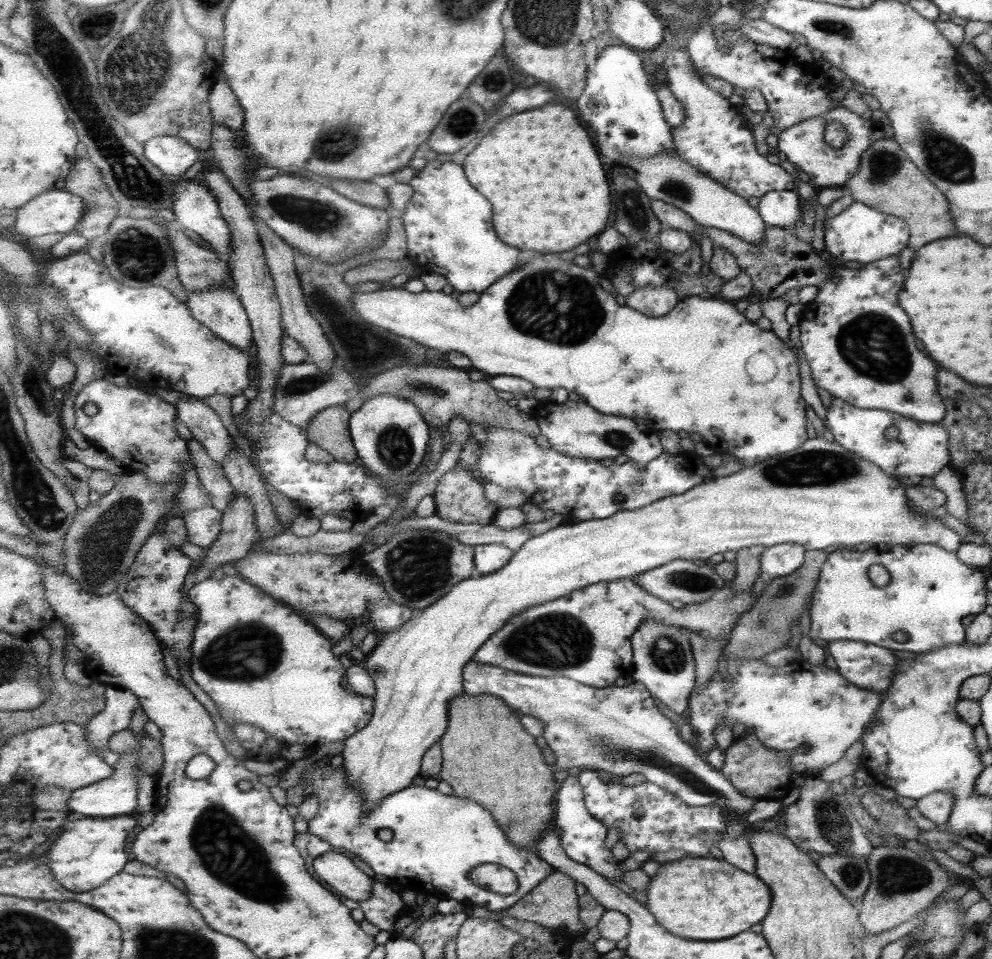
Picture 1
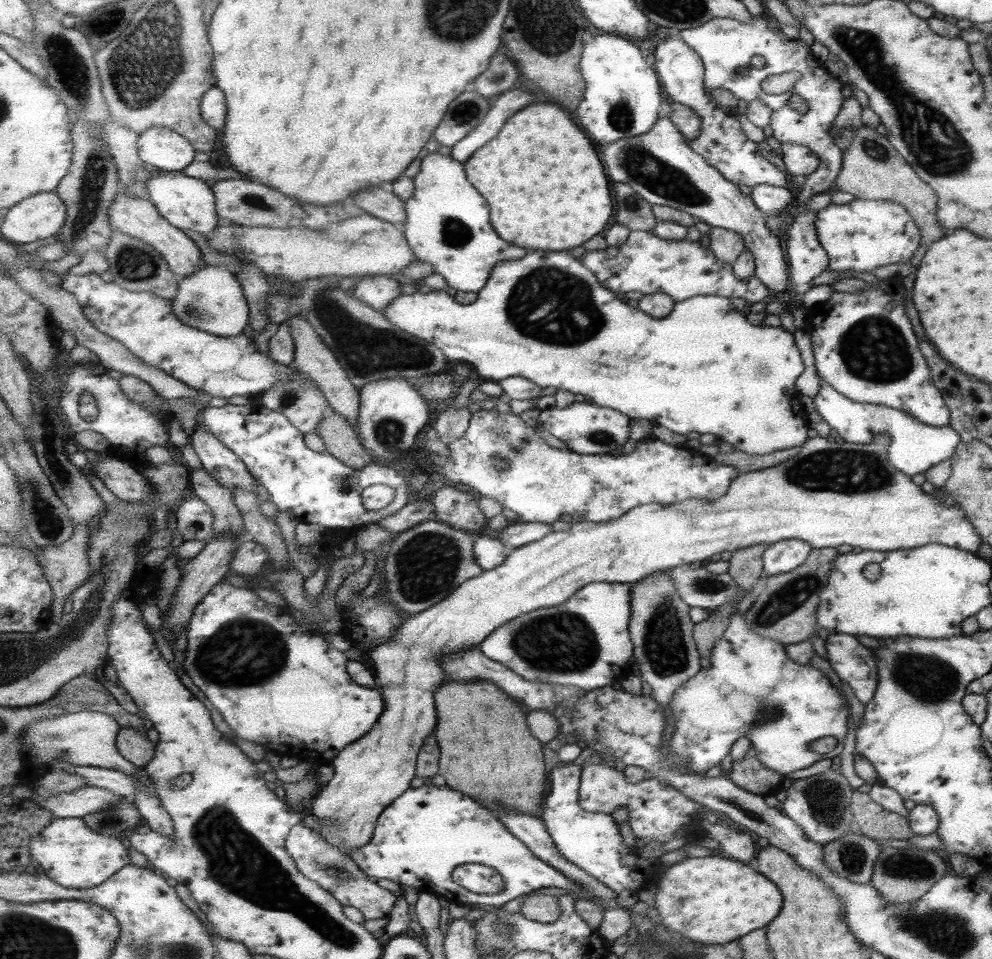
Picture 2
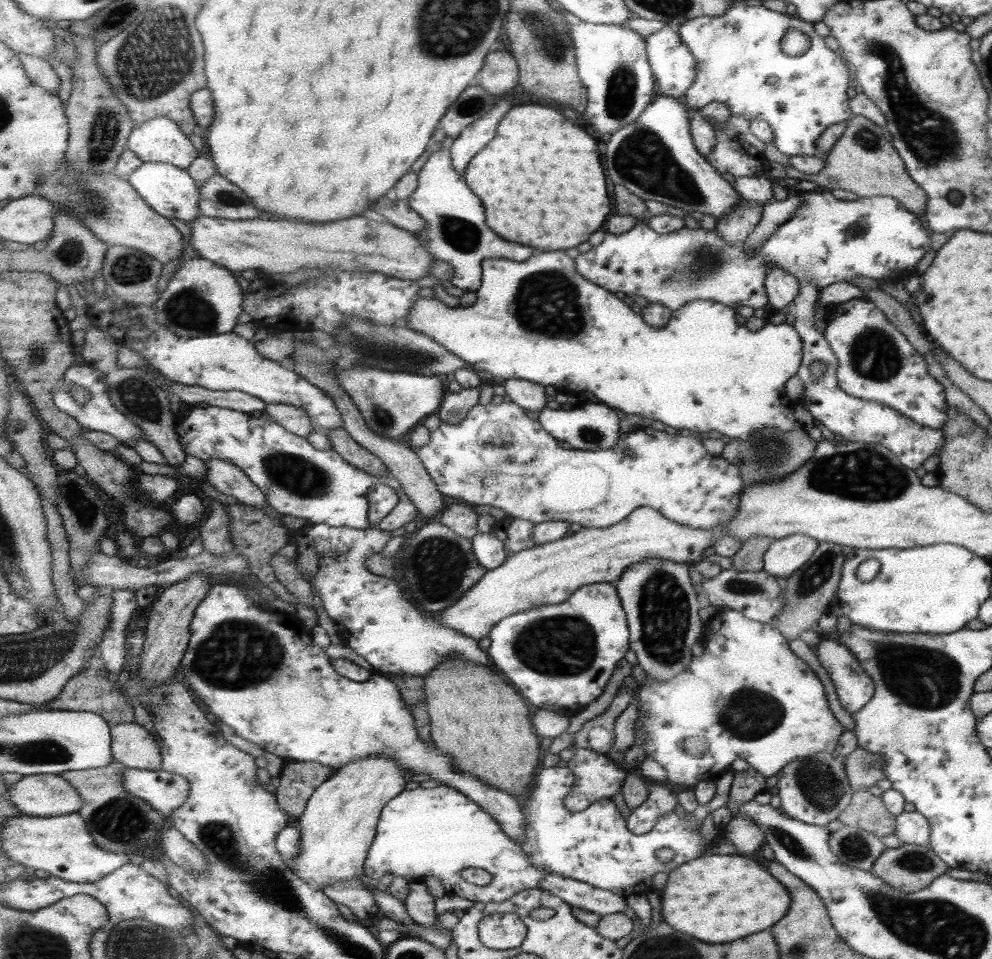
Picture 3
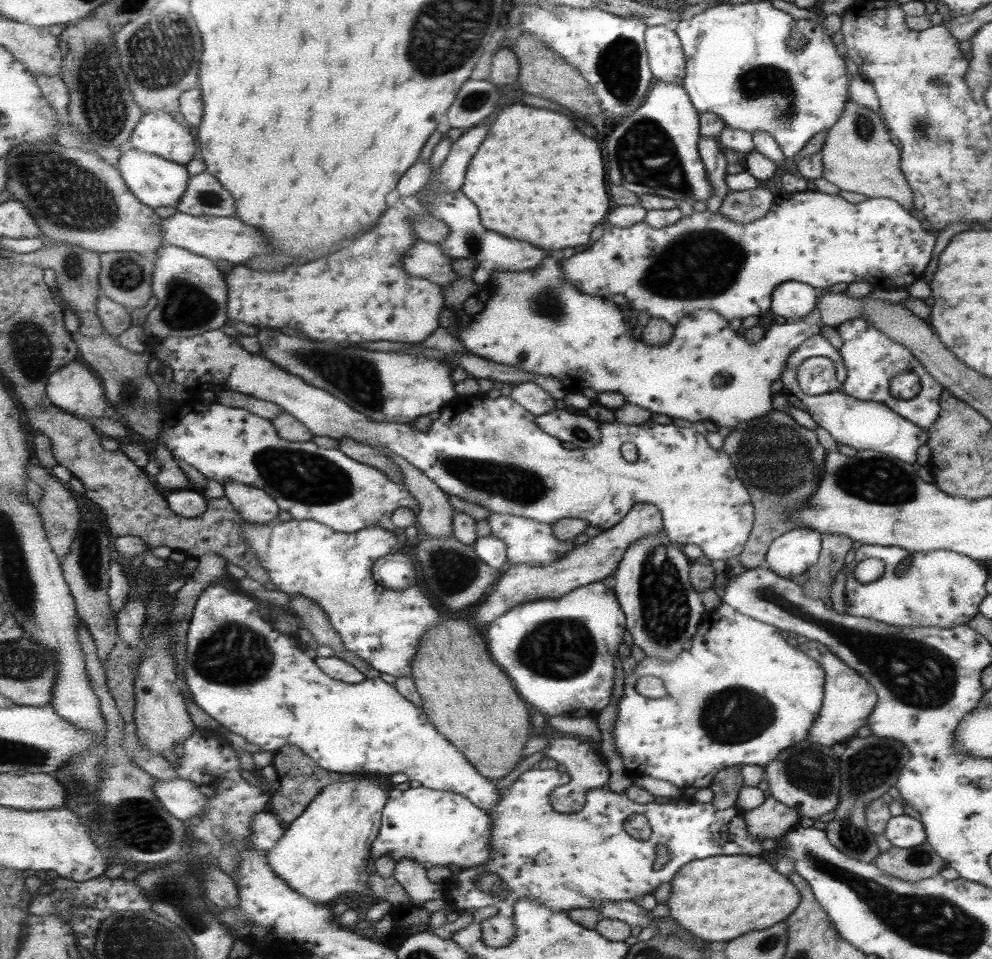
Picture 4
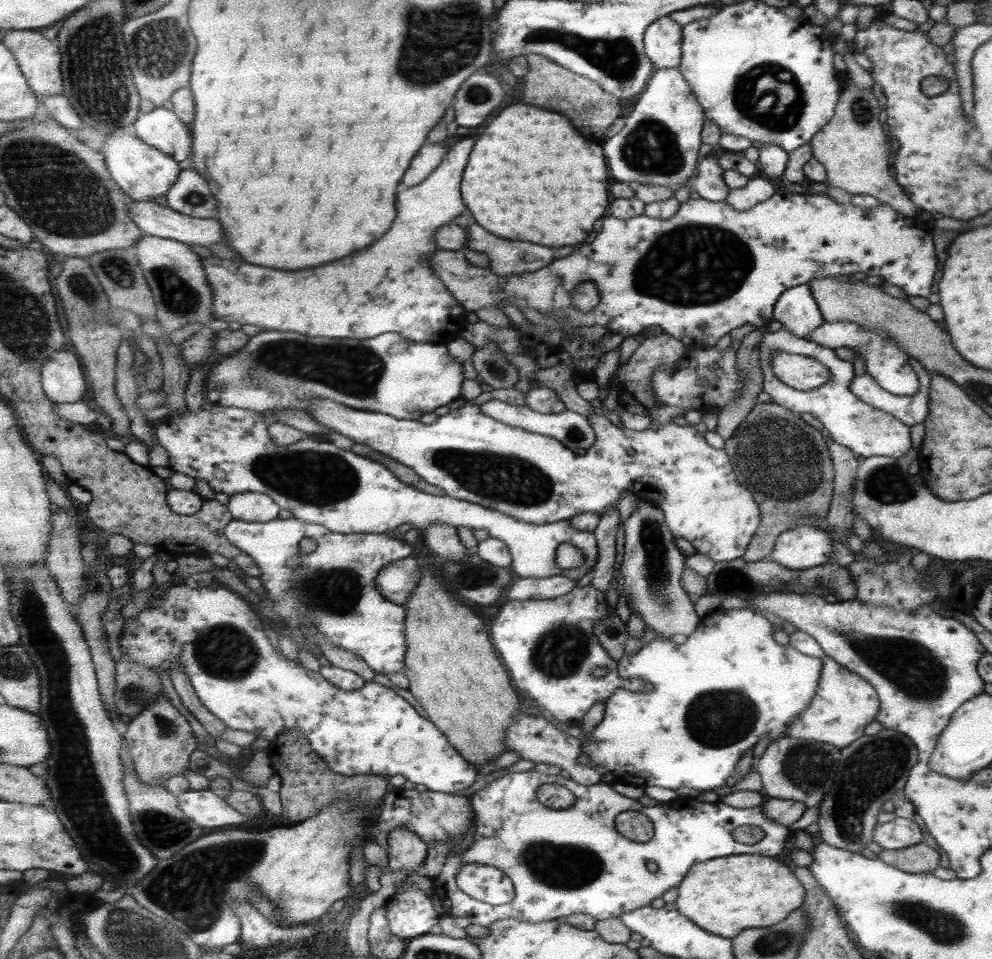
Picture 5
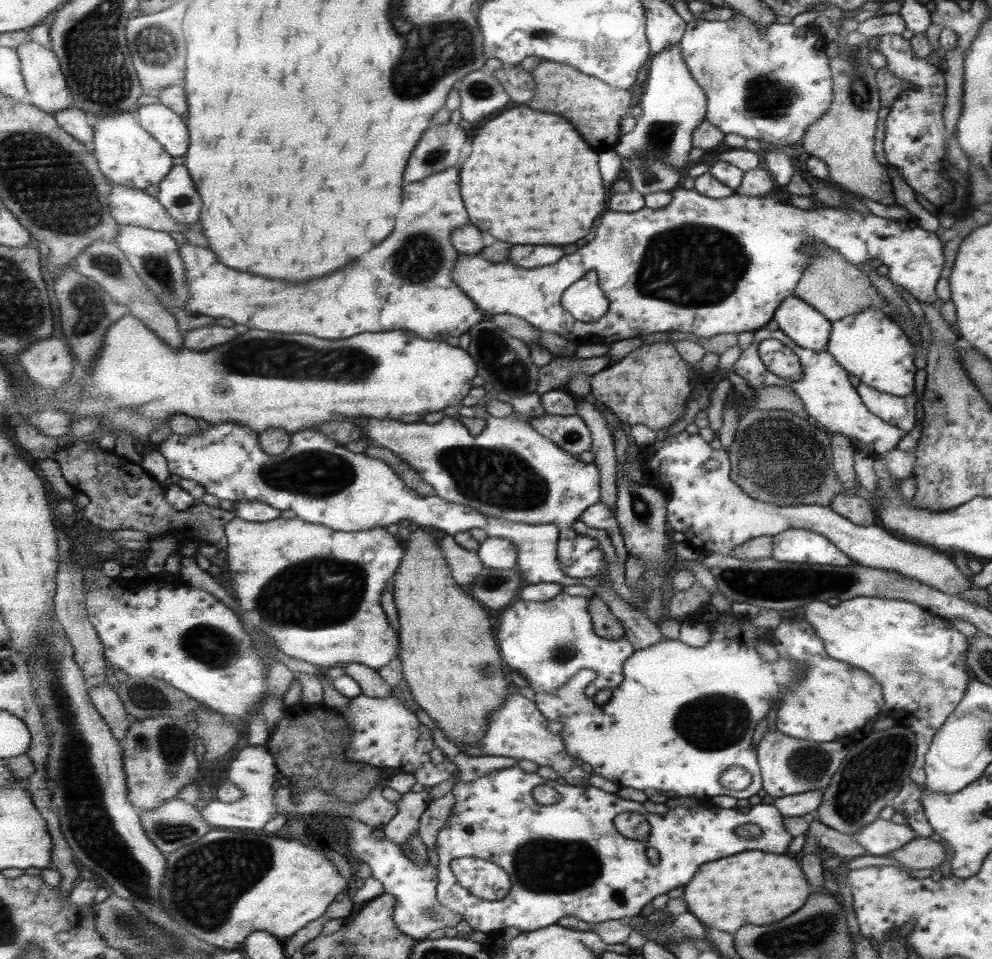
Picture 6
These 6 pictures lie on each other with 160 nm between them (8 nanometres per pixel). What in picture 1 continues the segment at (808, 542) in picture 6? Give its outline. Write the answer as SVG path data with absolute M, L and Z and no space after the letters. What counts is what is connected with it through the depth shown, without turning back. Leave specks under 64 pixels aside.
M781 543L766 547L762 554L762 572L772 578L790 575L801 566L805 549L800 544Z

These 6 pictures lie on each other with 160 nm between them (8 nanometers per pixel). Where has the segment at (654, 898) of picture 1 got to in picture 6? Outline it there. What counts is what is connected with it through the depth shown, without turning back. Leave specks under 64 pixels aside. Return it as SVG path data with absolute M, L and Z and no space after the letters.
M743 852L737 856L729 856L727 860L703 864L703 868L699 868L695 874L695 880L691 880L684 887L683 896L689 904L689 911L698 916L704 925L721 931L725 930L734 935L745 924L763 926L763 924L777 922L777 920L789 916L791 912L795 912L797 908L803 906L807 894L809 894L809 886L803 878L799 866L795 864L795 860L791 860L787 856L767 854L767 852Z

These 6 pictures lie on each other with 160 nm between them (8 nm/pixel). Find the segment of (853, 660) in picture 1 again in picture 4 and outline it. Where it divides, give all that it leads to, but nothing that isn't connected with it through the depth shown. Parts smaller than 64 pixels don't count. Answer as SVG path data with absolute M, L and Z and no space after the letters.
M802 639L797 647L807 656L818 661L823 669L826 669L826 686L822 694L822 706L819 709L818 718L811 725L806 740L826 747L837 743L845 744L851 740L851 736L855 736L857 728L866 725L867 715L877 700L875 691L862 676L859 676L859 673L839 660L826 645L815 640Z

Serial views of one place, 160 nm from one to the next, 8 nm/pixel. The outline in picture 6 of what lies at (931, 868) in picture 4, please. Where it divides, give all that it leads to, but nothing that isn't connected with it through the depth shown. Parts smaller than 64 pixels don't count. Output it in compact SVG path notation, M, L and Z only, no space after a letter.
M915 837L901 849L891 851L889 856L905 870L932 869L946 860L942 846L928 837Z

